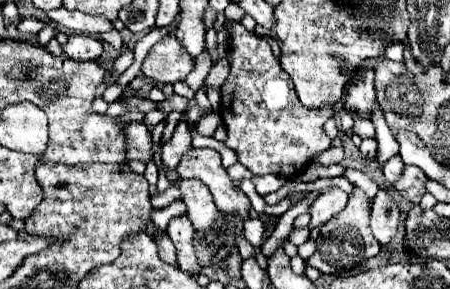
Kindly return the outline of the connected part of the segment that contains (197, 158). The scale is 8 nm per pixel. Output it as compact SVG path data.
M191 147L181 157L177 173L181 175L181 179L199 179L201 183L205 183L213 195L217 209L233 213L241 219L249 215L251 203L245 197L245 193L241 193L231 185L231 179L225 167L221 165L221 157L217 151Z

